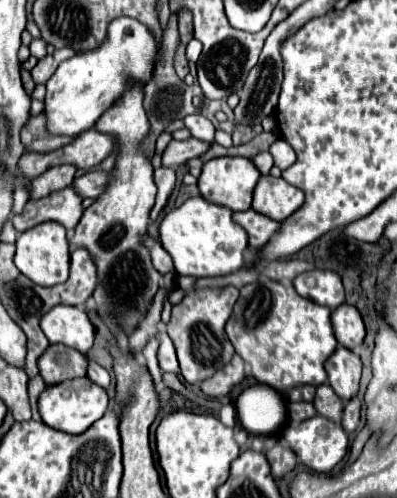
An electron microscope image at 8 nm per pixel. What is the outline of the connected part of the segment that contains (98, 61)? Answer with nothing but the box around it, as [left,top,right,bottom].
[45,17,159,137]

